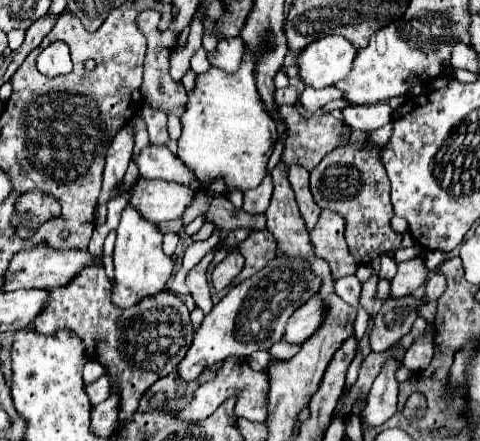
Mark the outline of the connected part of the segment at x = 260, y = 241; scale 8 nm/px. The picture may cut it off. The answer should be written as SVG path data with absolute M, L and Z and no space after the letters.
M260 230L260 232L252 232L244 242L238 244L238 252L244 256L246 264L242 268L242 272L236 276L236 280L224 288L222 292L216 292L214 288L210 288L210 294L212 294L212 302L218 304L220 298L236 284L236 282L242 282L246 278L250 278L252 274L256 274L258 270L262 270L266 266L268 260L272 260L276 256L276 240L274 236L268 232L268 230Z

